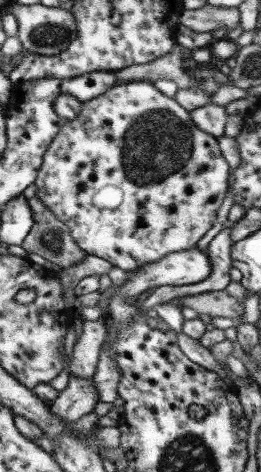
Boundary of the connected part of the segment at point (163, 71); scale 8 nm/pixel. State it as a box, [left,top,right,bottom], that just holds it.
[114,43,196,90]

